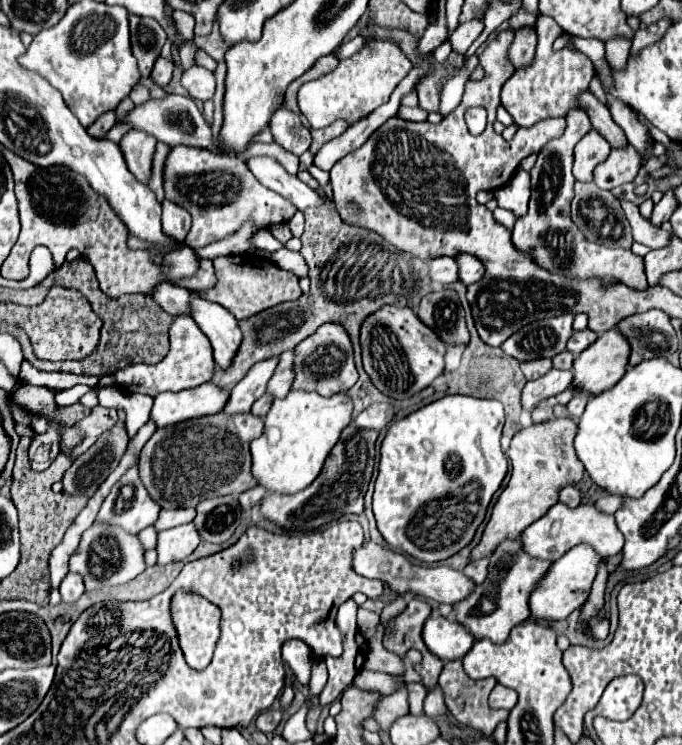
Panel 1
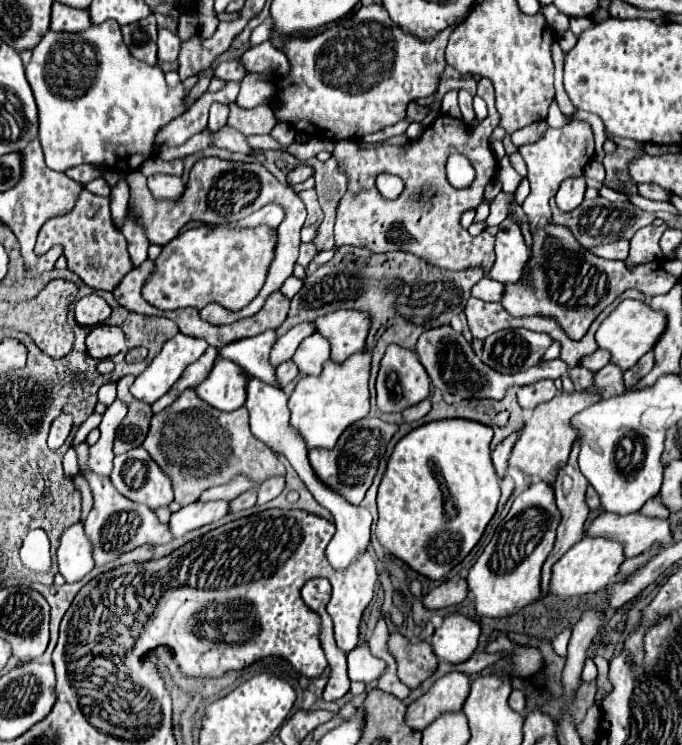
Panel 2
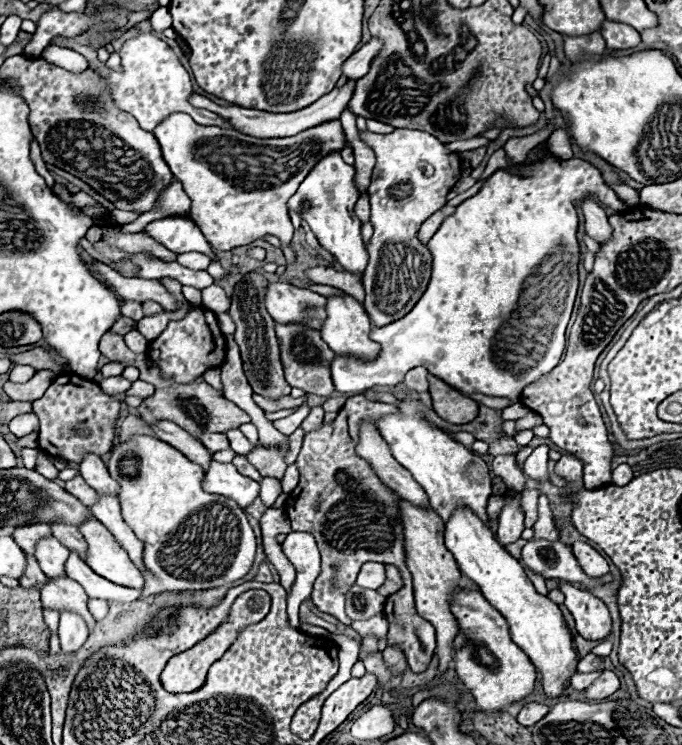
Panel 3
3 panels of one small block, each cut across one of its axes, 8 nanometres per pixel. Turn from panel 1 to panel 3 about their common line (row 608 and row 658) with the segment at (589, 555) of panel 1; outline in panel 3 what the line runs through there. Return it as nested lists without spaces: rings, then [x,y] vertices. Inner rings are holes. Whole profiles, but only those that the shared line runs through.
[[[458,508],[458,512],[454,512],[454,516],[450,516],[450,520],[446,522],[444,538],[446,548],[454,554],[462,576],[478,584],[482,596],[506,618],[512,640],[530,656],[532,664],[542,672],[544,692],[550,698],[560,696],[562,690],[568,686],[570,676],[576,672],[578,660],[558,604],[534,590],[530,578],[524,572],[524,566],[506,552],[506,548],[494,538],[490,526],[482,524],[482,520],[474,516],[474,512]]]

